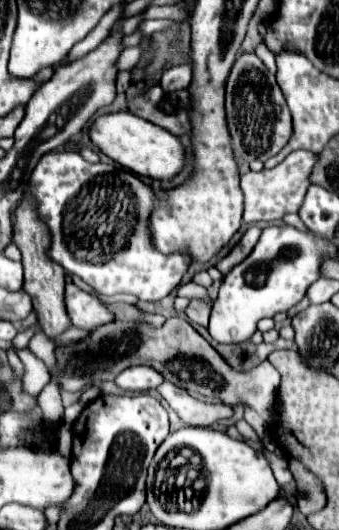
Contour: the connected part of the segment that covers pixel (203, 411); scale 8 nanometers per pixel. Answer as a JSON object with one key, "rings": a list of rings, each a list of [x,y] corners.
{"rings":[[[163,382],[157,390],[187,426],[211,426],[217,420],[225,420],[233,416],[231,406],[225,406],[223,402],[211,404],[197,400],[189,396],[183,388],[177,388],[175,384]]]}

